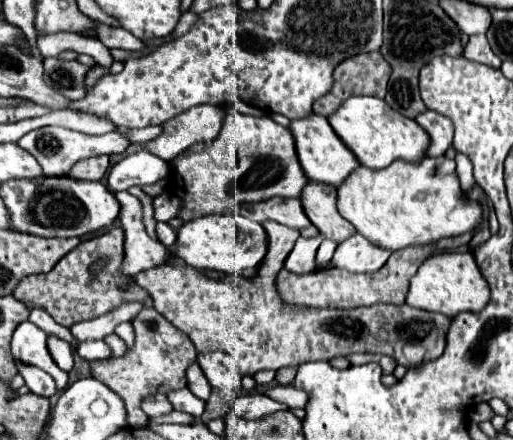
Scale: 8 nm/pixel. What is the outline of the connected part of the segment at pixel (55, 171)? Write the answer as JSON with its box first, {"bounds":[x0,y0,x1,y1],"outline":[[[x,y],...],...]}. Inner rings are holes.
{"bounds":[17,126,129,176],"outline":[[[45,126],[45,128],[39,128],[39,130],[33,130],[33,132],[25,134],[17,144],[23,150],[31,152],[31,156],[35,156],[35,160],[39,160],[45,176],[67,176],[75,162],[79,162],[83,158],[99,156],[99,154],[122,153],[127,148],[129,142],[119,132],[87,136],[87,134],[75,132],[75,130],[67,130],[67,128]]]}

